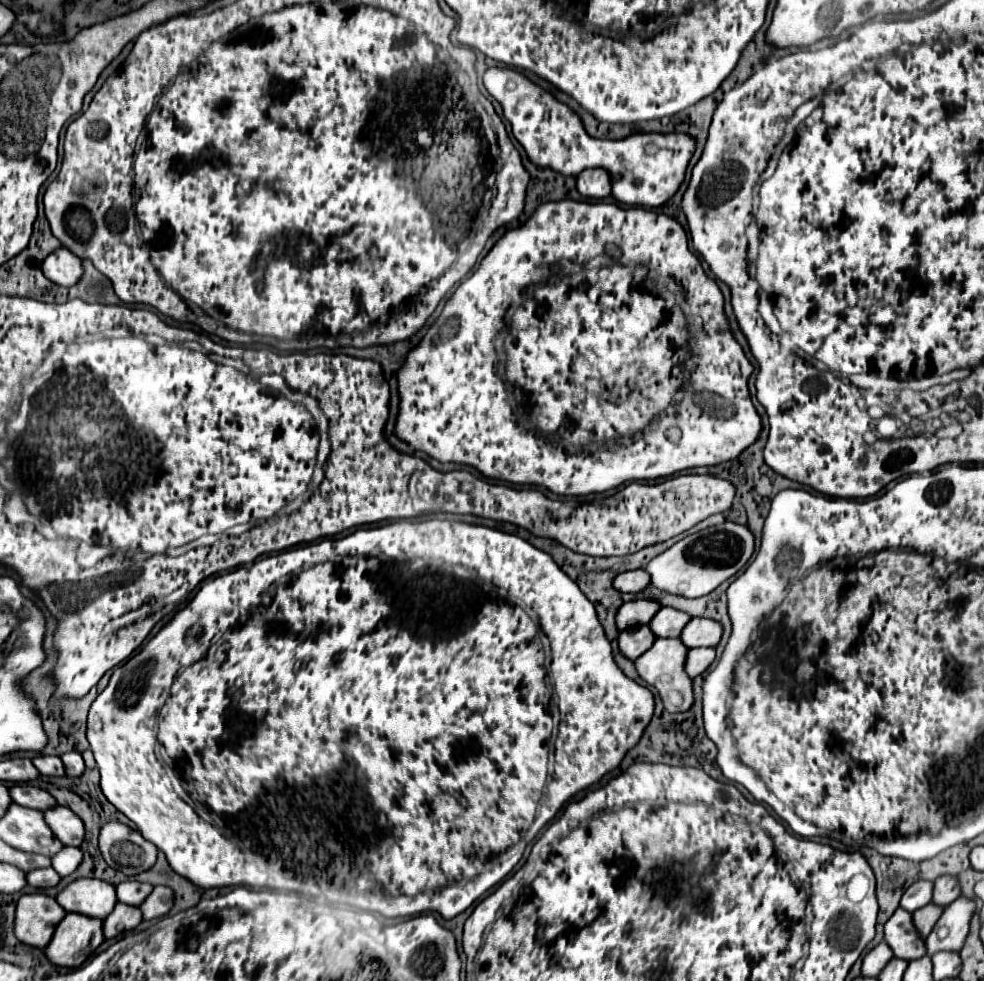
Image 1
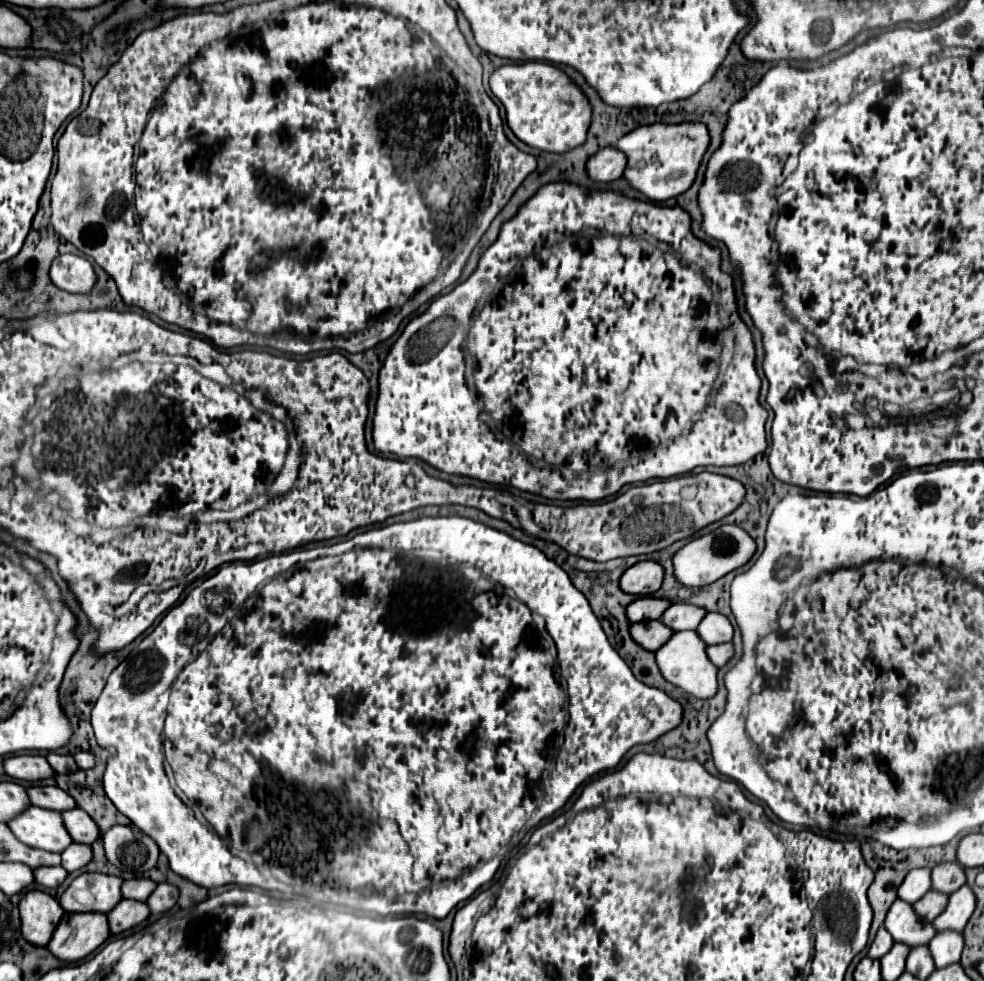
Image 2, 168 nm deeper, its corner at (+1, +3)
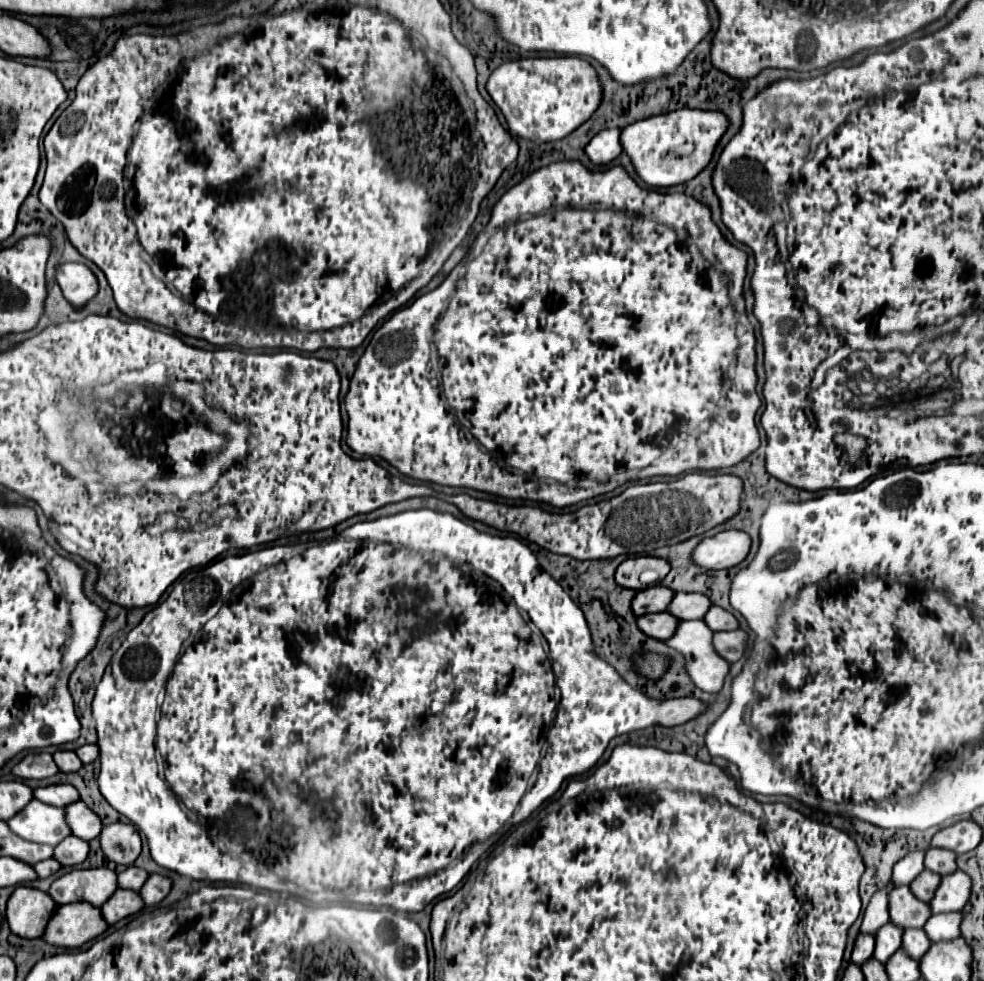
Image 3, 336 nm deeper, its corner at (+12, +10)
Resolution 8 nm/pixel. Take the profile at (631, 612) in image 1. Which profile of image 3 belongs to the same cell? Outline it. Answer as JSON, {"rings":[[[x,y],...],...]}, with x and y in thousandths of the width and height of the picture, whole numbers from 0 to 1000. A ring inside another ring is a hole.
{"rings":[[[662,596],[662,598],[655,598],[651,602],[647,602],[647,607],[643,609],[641,613],[641,621],[643,625],[649,629],[649,627],[655,627],[655,625],[670,625],[670,623],[676,623],[680,613],[684,611],[684,602],[674,598],[674,596]]]}

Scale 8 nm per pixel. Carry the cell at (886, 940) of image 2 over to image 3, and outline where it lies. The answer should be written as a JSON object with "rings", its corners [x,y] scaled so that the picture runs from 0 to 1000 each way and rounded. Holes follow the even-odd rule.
{"rings":[[[901,902],[899,906],[895,906],[895,910],[889,910],[879,935],[877,935],[877,943],[875,943],[875,951],[881,953],[889,953],[893,949],[893,945],[897,945],[903,939],[903,929],[901,929],[901,908],[908,906],[908,902]]]}

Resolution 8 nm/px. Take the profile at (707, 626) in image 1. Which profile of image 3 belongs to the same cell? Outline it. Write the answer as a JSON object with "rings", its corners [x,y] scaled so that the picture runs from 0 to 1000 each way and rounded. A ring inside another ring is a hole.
{"rings":[[[723,619],[718,623],[718,627],[714,629],[714,633],[718,635],[718,639],[723,643],[743,643],[743,641],[749,641],[749,631],[741,623],[737,623],[733,619]]]}

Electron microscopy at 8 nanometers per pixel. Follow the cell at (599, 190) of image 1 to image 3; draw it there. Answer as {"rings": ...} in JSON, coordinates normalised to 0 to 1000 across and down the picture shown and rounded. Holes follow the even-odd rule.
{"rings":[[[613,131],[599,144],[595,156],[603,168],[617,168],[631,158],[629,136],[629,131]]]}

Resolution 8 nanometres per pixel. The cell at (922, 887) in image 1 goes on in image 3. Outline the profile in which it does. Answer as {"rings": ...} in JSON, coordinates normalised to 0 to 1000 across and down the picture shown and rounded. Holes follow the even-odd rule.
{"rings":[[[930,867],[930,870],[924,870],[922,874],[918,874],[916,878],[910,880],[908,884],[908,902],[910,904],[916,904],[916,902],[924,902],[940,884],[938,884],[938,867]]]}

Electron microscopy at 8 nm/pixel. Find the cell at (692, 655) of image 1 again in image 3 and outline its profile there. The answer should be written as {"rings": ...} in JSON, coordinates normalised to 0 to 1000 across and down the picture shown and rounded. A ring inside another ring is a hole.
{"rings":[[[753,641],[733,643],[733,645],[725,645],[725,660],[737,674],[745,676],[755,668],[757,651],[759,651],[759,647]]]}

